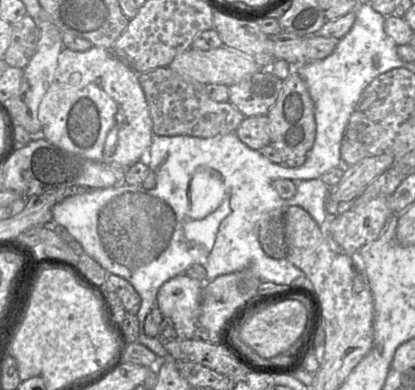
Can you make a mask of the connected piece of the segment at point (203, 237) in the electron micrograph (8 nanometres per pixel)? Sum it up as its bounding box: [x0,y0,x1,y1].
[184,196,232,249]

